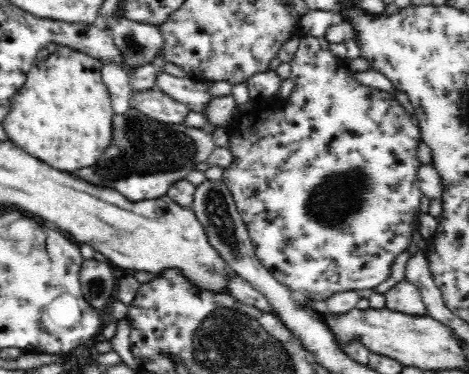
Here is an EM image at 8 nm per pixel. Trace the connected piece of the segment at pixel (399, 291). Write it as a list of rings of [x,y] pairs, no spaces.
[[[405,279],[392,287],[385,296],[385,307],[389,310],[413,316],[428,316],[419,288]]]

